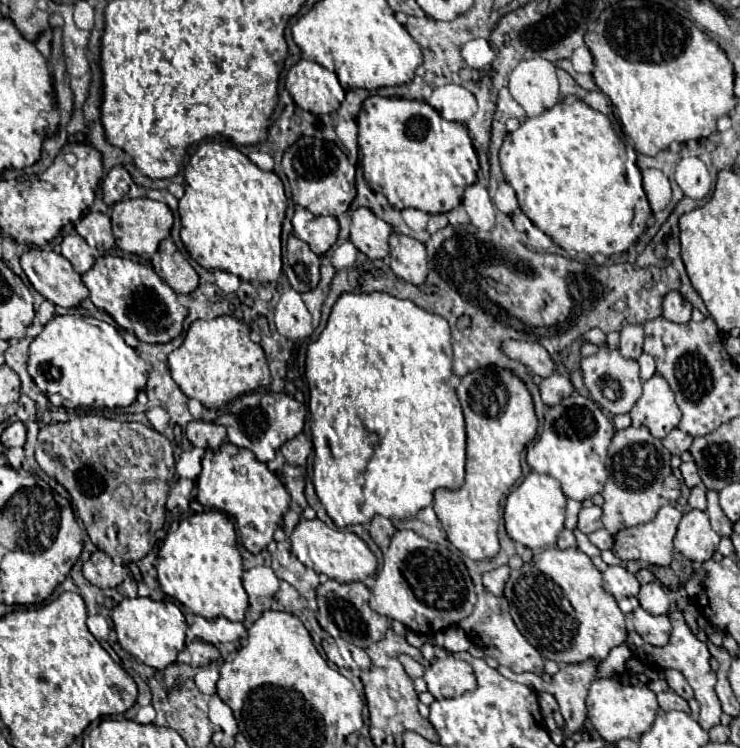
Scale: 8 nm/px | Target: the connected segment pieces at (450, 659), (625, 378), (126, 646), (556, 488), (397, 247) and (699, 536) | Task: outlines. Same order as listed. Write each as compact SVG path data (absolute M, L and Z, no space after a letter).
M445 656L431 662L423 678L435 698L455 698L477 688L473 668L455 656Z
M607 344L599 346L599 352L587 358L581 358L581 372L583 382L597 406L611 416L627 414L637 398L641 396L641 378L639 378L639 364L631 358L623 358L619 350L611 350Z
M125 598L115 606L111 620L121 648L151 668L165 670L183 650L187 622L179 606L175 606L173 602L155 602L151 598Z
M529 472L523 478L523 482L519 486L515 486L511 490L511 494L507 496L505 514L503 514L507 534L515 542L521 542L531 550L555 546L555 542L563 530L563 522L565 522L565 500L567 498L561 490L561 484L553 476Z
M391 234L389 238L391 246L391 270L397 278L409 282L409 284L423 284L427 278L427 254L425 246L417 242L415 238L403 236L403 234Z
M689 510L683 514L675 536L675 548L691 562L711 560L717 550L719 534L711 528L709 516L703 510Z

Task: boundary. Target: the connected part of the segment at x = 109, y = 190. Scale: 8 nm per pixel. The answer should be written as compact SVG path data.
M115 166L103 180L103 200L107 204L119 202L131 188L131 174L123 166Z

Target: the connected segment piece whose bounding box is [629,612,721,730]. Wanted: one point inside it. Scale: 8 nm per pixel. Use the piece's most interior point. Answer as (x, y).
(685, 653)

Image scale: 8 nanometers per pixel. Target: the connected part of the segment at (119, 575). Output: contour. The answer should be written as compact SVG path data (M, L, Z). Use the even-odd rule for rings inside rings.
M97 550L83 564L83 576L99 588L111 588L119 586L125 580L127 570L123 566L117 566L105 552Z

